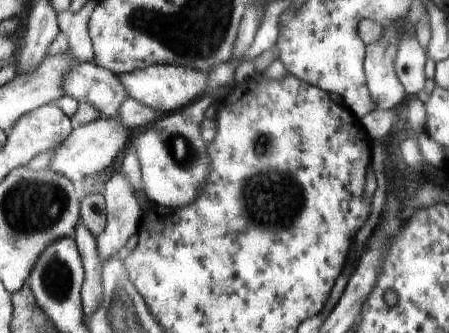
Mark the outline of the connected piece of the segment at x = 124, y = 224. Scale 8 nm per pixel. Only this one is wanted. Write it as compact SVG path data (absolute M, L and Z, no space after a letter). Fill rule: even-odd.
M120 173L105 179L103 199L106 201L105 229L95 237L102 264L124 251L129 237L139 231L143 215L136 200L136 189Z

